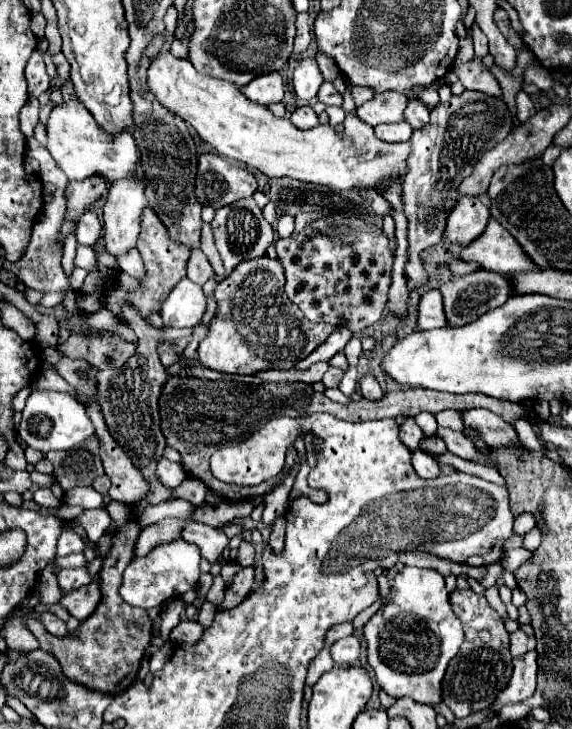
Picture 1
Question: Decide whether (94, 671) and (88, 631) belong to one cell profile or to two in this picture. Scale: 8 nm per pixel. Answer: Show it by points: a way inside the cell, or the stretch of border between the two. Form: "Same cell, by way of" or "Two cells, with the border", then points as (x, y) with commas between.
Same cell, by way of (89, 651)

